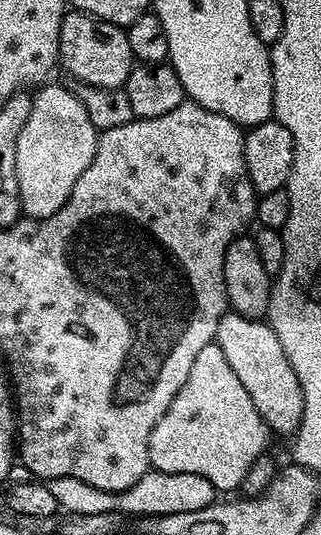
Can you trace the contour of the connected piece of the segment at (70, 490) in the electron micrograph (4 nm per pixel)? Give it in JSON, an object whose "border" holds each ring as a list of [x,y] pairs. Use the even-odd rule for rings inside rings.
{"border":[[[151,469],[140,481],[128,490],[104,491],[78,478],[58,478],[48,482],[52,496],[56,498],[61,511],[76,514],[118,513],[133,518],[149,518],[164,514],[184,514],[193,510],[202,510],[215,503],[218,498],[217,488],[212,486],[208,478],[200,474],[172,474],[158,469]],[[128,515],[128,516],[127,516]]]}

